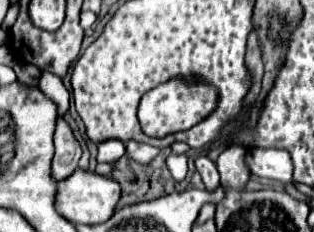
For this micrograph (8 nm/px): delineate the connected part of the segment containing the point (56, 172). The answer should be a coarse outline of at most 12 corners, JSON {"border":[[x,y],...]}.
{"border":[[57,118],[51,178],[61,182],[77,170],[81,146],[71,126]]}

